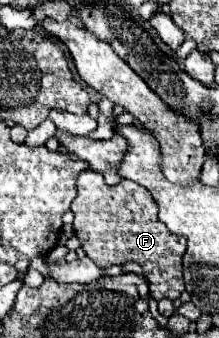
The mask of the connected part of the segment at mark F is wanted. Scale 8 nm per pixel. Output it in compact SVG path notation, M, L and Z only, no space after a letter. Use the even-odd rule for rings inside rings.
M84 170L78 176L78 196L72 202L74 234L80 240L86 256L102 268L136 262L142 266L150 282L150 296L154 300L176 300L184 292L182 256L186 252L186 238L172 234L158 220L158 206L146 188L132 180L122 180L118 186L108 186L104 176L94 170Z

